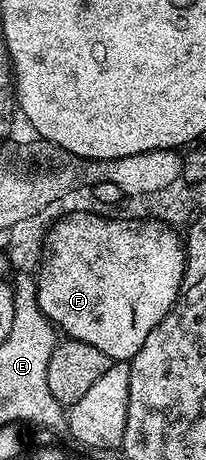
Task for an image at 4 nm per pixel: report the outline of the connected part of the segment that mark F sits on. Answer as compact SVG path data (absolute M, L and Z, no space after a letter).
M70 212L53 224L44 239L43 259L34 275L36 301L44 316L52 322L52 326L63 332L67 338L86 341L86 345L94 345L94 349L102 349L102 353L106 353L106 357L110 357L114 361L131 361L138 353L138 349L142 349L146 337L150 337L150 333L166 317L166 313L170 313L170 309L176 303L176 298L180 296L180 289L184 286L185 254L186 247L182 242L181 232L156 219L107 220L106 217L100 217L90 212Z

